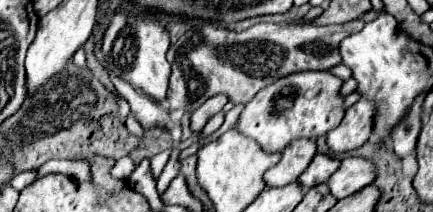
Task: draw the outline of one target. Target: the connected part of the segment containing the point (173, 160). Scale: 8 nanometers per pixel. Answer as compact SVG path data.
M176 147L176 149L174 149L174 153L170 155L170 161L166 163L164 171L162 171L162 173L160 173L160 177L158 177L158 193L162 193L162 191L168 187L168 183L170 183L170 181L178 175L178 171L180 171L178 151L180 151L180 147Z

